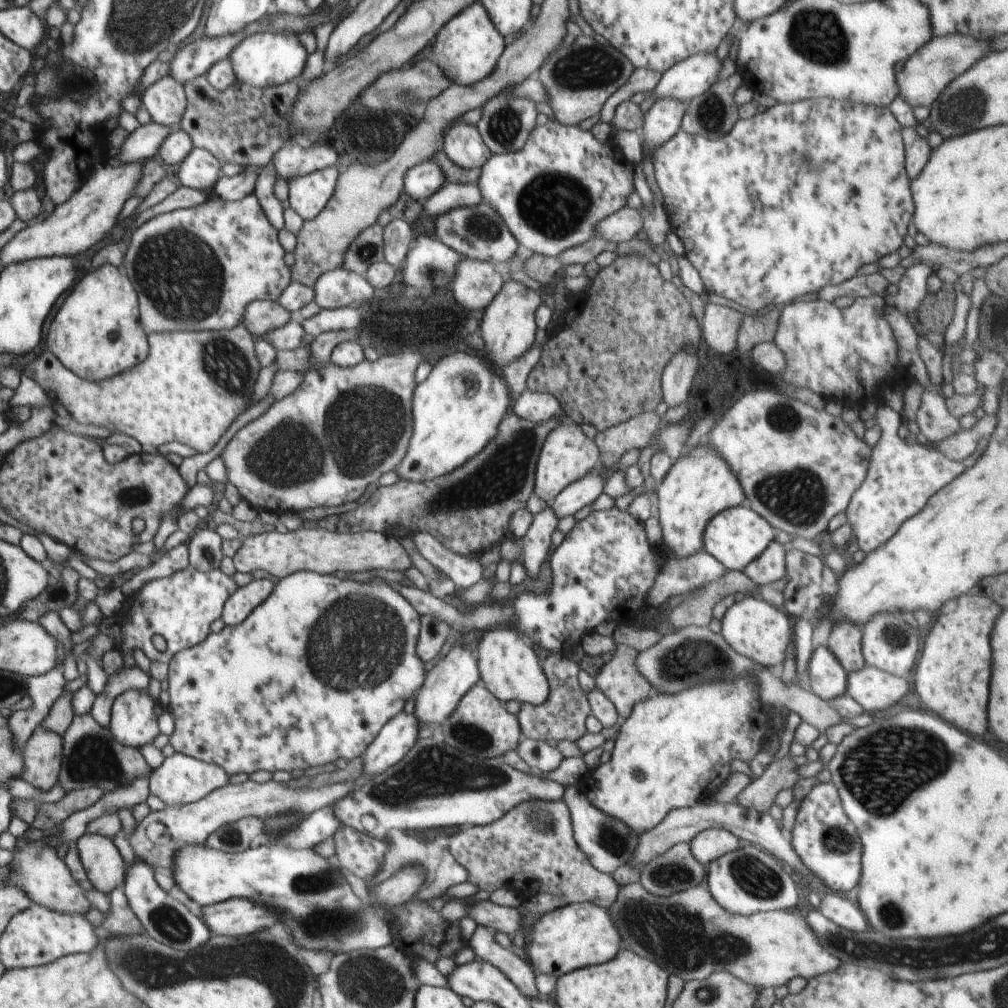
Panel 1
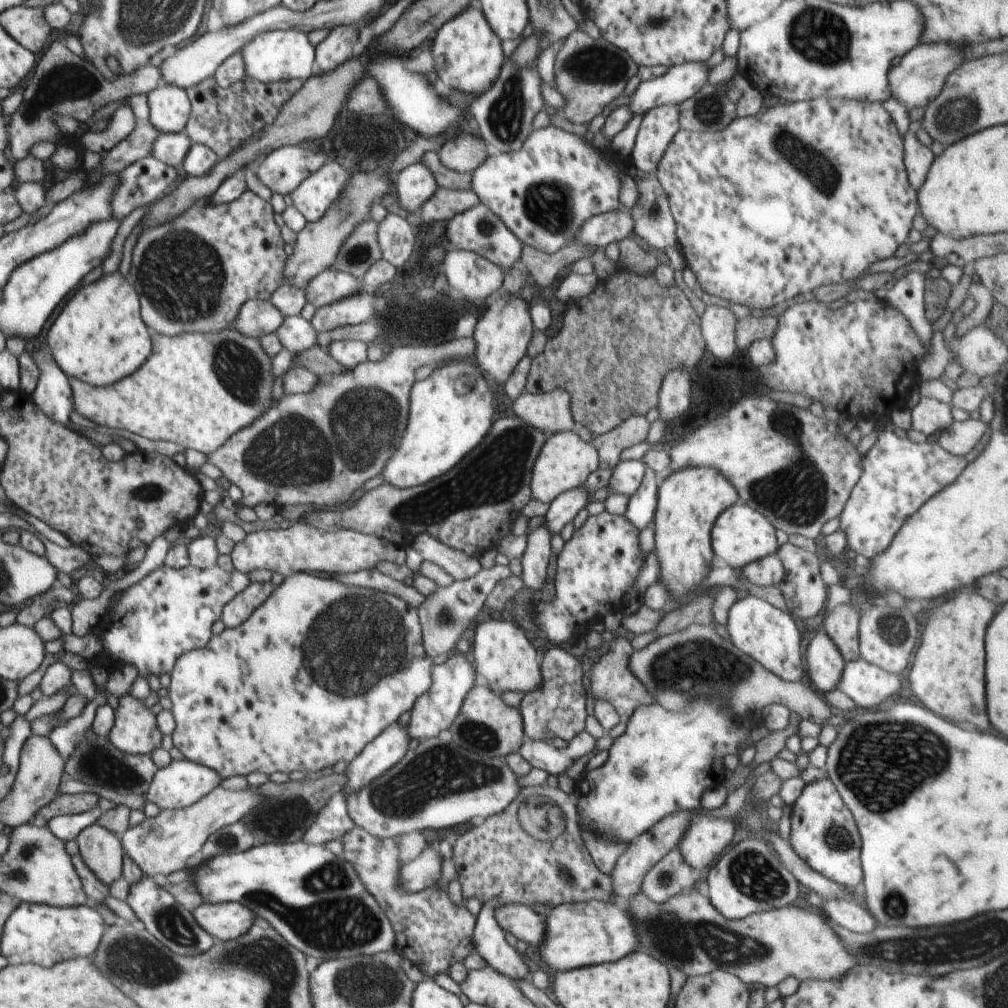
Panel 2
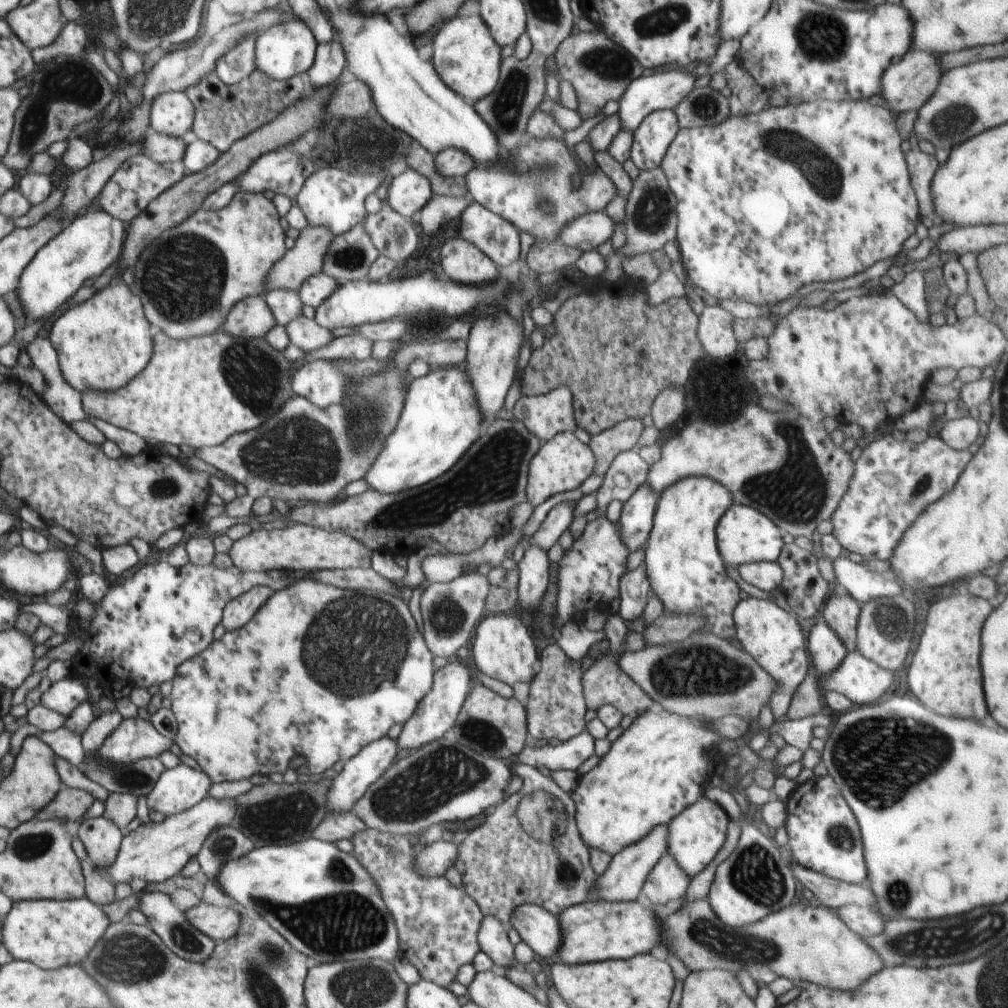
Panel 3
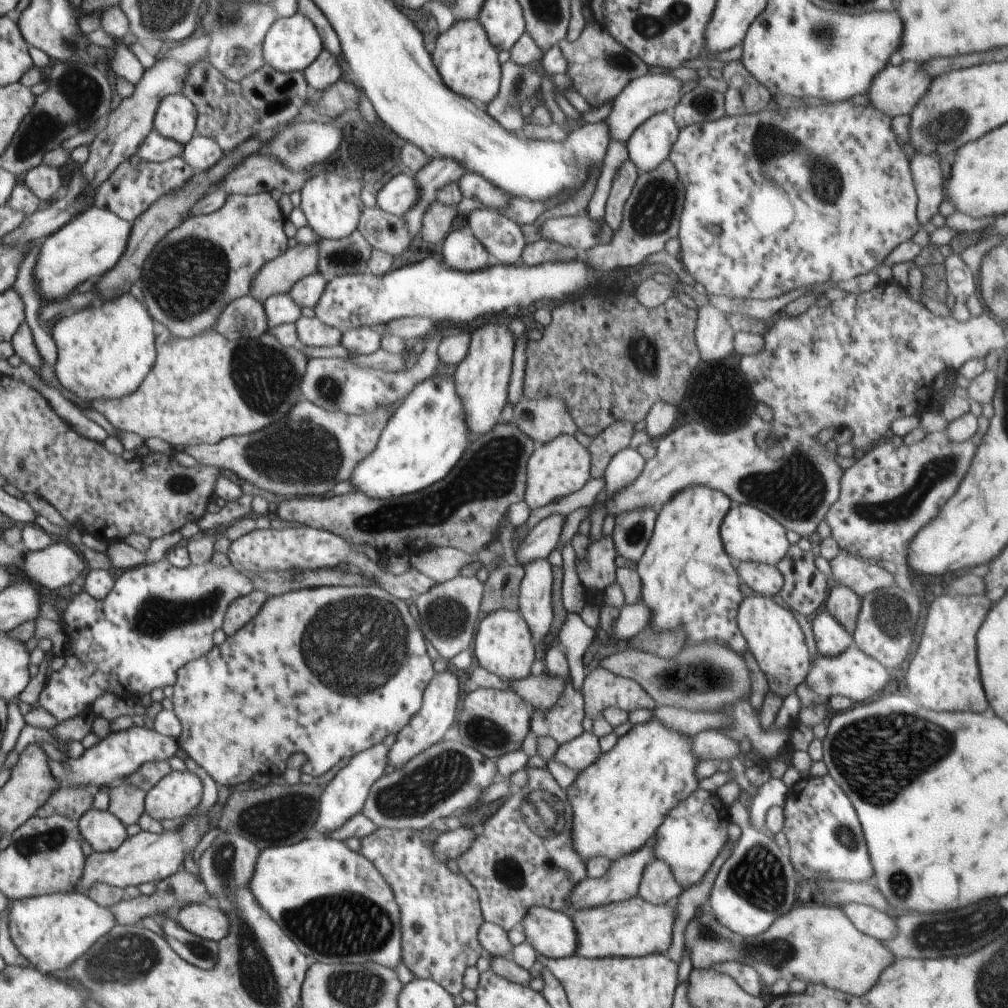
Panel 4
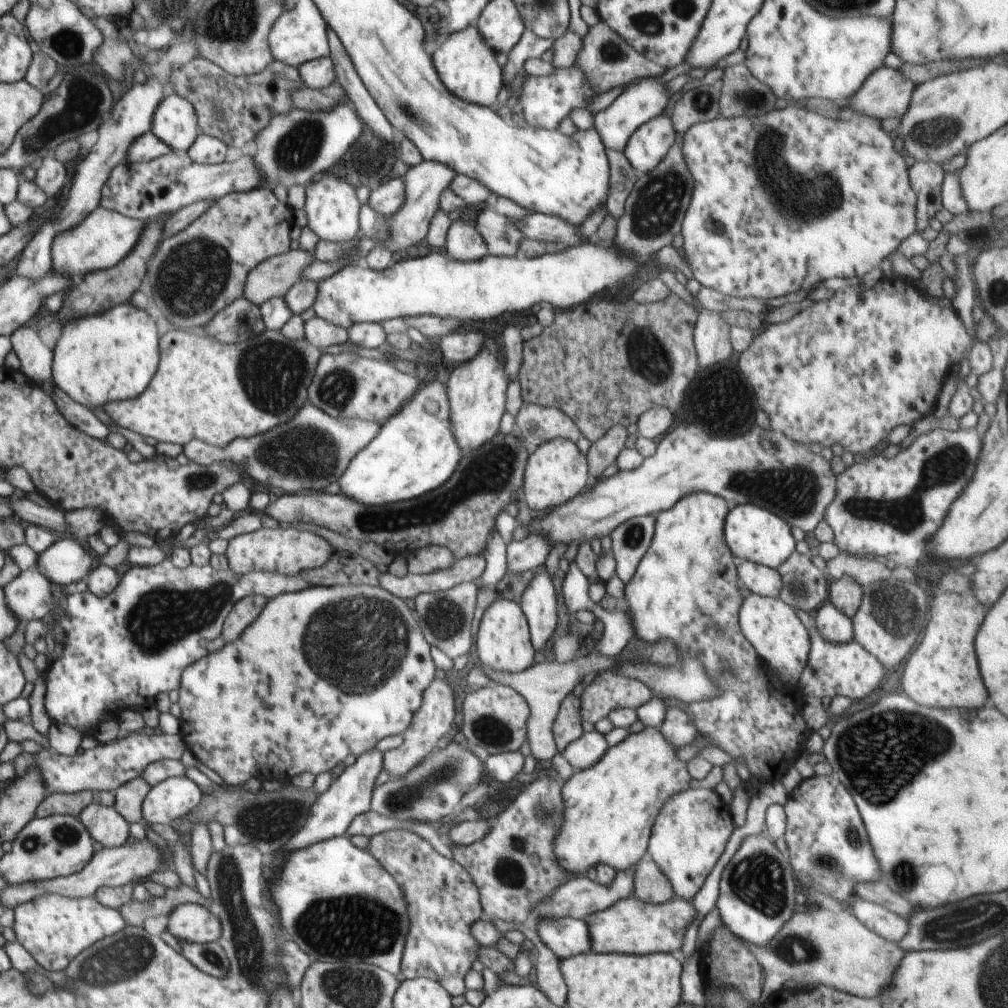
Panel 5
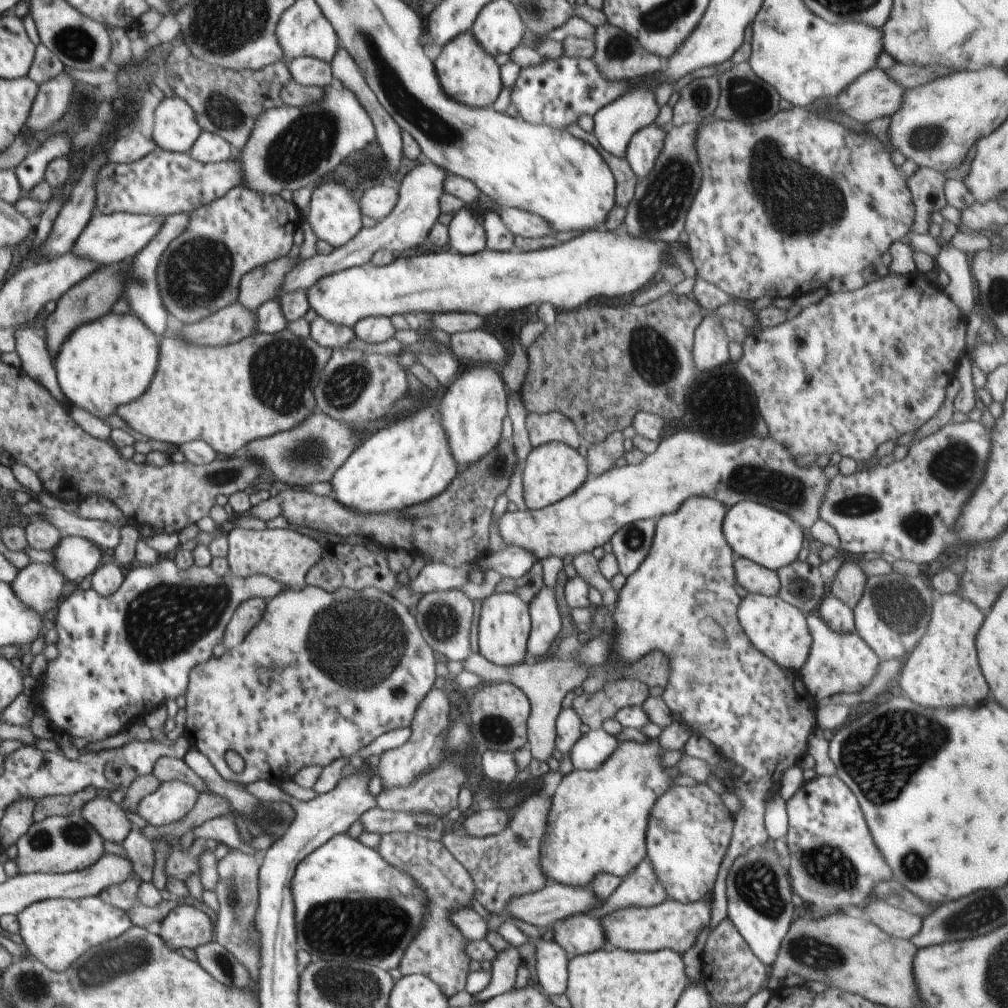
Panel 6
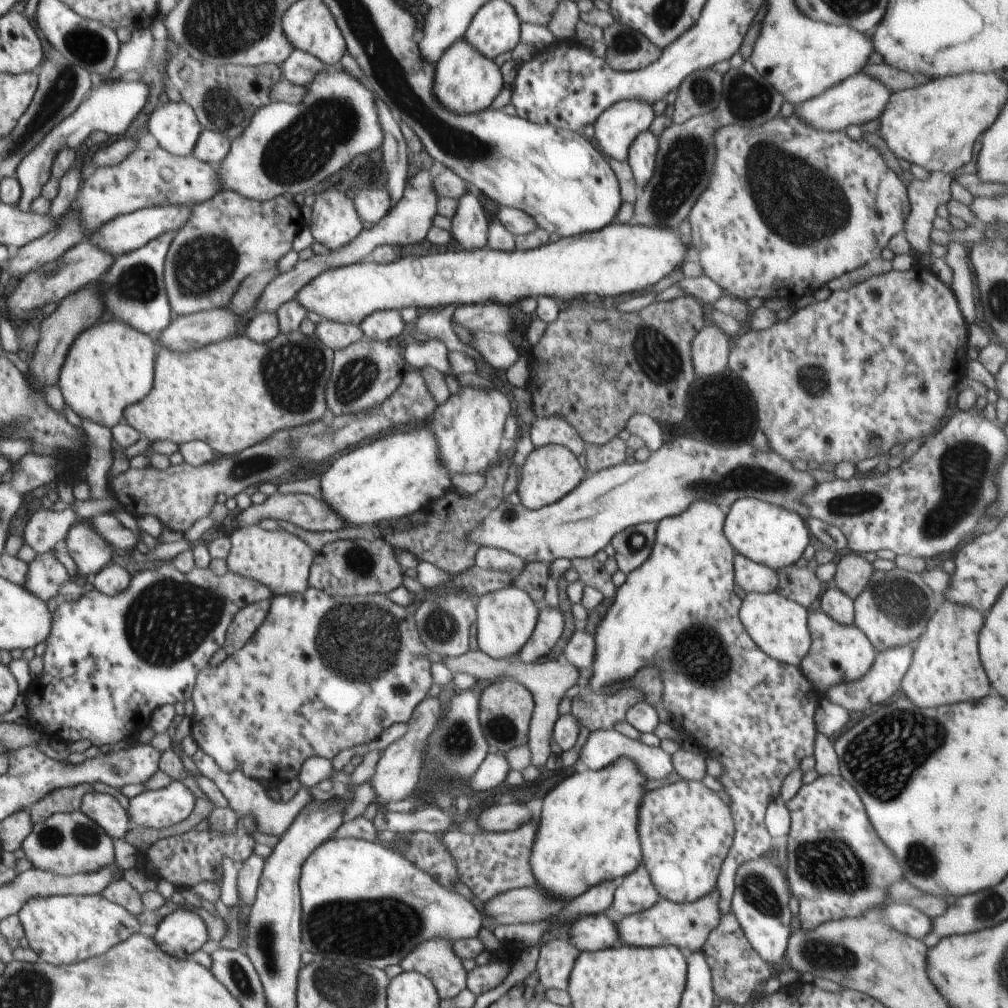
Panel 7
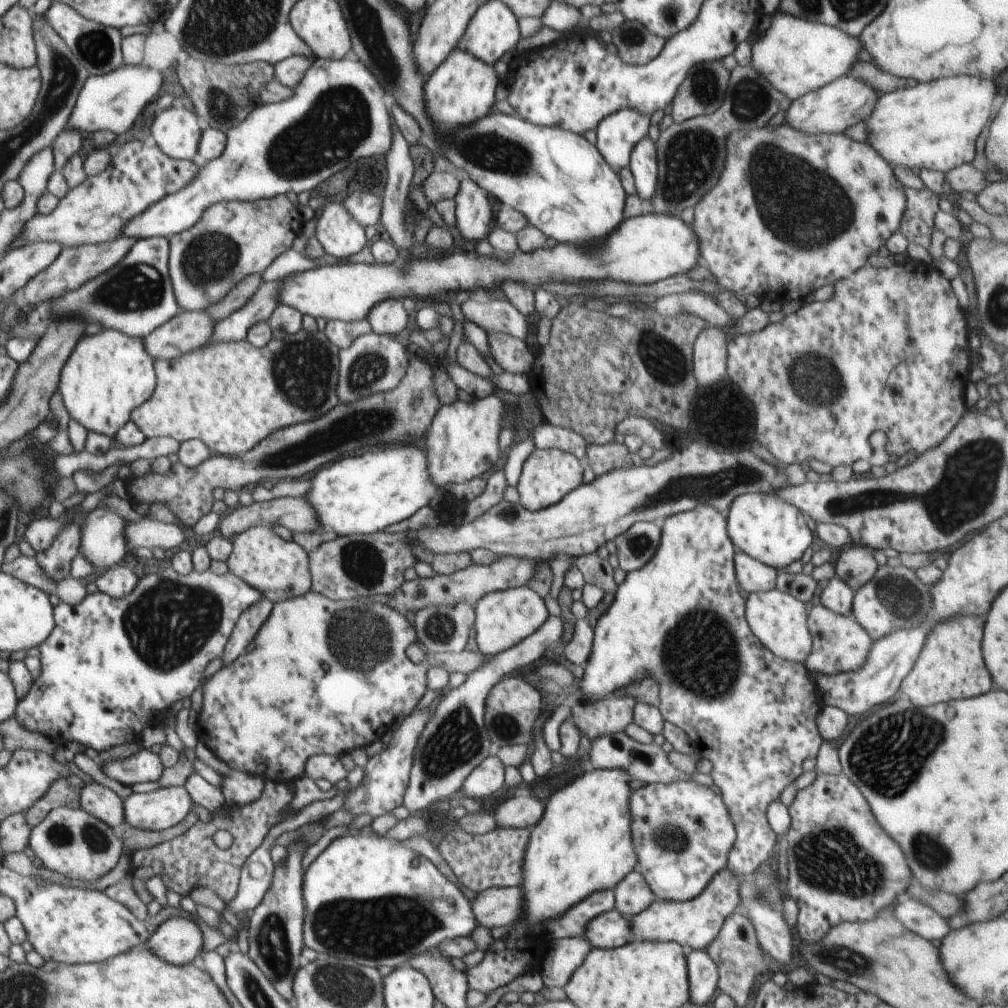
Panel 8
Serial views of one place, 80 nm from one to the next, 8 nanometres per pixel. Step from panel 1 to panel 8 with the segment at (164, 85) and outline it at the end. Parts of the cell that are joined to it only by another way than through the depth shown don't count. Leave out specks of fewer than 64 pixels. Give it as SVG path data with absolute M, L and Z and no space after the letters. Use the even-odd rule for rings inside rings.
M170 107L156 114L151 134L158 147L173 159L198 159L200 119L188 108Z

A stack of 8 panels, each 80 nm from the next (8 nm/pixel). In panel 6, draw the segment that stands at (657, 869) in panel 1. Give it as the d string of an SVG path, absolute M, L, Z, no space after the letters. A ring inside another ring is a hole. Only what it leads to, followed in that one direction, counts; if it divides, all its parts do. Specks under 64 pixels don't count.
M646 858L623 879L602 906L583 914L599 919L622 907L653 907L667 899L666 889L658 880L652 863Z

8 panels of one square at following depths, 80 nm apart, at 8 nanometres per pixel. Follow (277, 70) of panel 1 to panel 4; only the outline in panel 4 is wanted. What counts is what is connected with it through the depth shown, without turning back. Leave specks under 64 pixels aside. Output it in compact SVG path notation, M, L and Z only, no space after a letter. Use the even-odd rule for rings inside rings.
M297 12L290 18L279 16L277 20L270 26L264 42L262 42L262 54L264 54L264 62L270 64L274 70L278 72L297 72L304 71L308 68L324 50L322 38L316 30L316 26L312 24L310 18L306 18L304 14Z

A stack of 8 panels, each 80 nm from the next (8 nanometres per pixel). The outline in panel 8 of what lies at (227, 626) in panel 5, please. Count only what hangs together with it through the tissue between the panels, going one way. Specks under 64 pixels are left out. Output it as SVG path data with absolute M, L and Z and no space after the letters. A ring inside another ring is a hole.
M261 598L239 616L222 653L224 665L234 662L246 650L264 621L270 616L272 607L273 602L270 602L270 599Z

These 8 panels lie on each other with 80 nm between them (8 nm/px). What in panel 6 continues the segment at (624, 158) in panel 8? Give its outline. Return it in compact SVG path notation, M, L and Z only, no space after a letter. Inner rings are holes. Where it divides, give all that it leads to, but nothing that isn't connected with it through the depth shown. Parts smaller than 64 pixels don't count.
M648 87L632 89L596 112L593 116L593 132L595 133L600 146L602 146L606 152L609 152L614 156L624 157L628 143L632 136L634 136L634 133L638 132L641 128L654 123L654 120L656 120L656 117L659 114L659 110L652 89L649 89Z

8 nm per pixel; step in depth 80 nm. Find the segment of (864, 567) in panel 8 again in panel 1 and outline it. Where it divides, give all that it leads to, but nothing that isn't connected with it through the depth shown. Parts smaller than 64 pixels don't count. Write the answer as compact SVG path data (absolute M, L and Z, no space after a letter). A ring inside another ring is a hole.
M847 621L833 623L831 628L828 650L840 662L847 674L866 666L861 647L862 635L860 628Z

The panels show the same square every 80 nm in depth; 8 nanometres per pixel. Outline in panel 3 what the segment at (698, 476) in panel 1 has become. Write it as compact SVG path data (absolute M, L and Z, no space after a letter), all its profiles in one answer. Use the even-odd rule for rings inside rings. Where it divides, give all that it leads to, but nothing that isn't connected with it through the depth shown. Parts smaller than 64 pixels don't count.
M700 477L700 478L684 478L680 482L674 482L674 486L668 486L664 492L662 492L662 496L659 496L659 500L657 503L656 512L654 514L653 520L653 528L650 532L649 540L646 546L646 556L644 560L644 572L646 572L646 578L648 578L648 582L650 582L650 590L654 593L654 596L662 602L663 612L668 612L668 614L701 614L705 616L705 626L700 628L699 631L708 631L712 632L716 636L720 638L726 639L728 641L735 641L735 628L733 621L733 612L736 608L740 599L740 588L736 582L732 581L725 574L726 566L723 558L721 557L720 551L718 550L717 538L716 538L716 527L720 517L730 508L732 505L733 496L730 490L726 488L726 486L721 485L718 481L715 481L710 477Z

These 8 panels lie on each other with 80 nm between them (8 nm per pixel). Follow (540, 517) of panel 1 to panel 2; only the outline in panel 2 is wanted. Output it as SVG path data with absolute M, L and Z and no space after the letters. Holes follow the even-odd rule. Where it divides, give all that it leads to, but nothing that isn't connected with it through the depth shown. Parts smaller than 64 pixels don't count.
M545 522L534 528L527 537L527 546L521 557L522 580L524 586L532 590L540 589L545 583L546 570L550 564L551 532Z

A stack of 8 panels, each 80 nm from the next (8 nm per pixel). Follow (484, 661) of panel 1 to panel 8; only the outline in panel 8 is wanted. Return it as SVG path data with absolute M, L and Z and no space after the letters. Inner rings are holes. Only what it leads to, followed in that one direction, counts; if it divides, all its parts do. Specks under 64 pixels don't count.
M526 586L485 594L474 607L478 650L490 658L536 632L550 615L543 598Z

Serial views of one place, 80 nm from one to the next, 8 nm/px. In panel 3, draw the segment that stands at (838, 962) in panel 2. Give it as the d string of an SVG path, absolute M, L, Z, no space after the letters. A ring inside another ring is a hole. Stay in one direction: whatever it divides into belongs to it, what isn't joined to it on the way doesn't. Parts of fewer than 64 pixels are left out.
M696 899L684 903L678 910L668 916L657 914L661 923L661 945L670 954L684 962L686 968L693 972L722 969L736 973L748 973L754 980L770 984L776 978L783 976L794 984L799 981L828 986L834 990L852 990L866 982L871 974L877 973L883 966L883 960L870 948L859 934L850 930L845 922L834 912L820 904L808 906L790 904L783 909L774 911L768 916L754 921L741 929L729 927L722 923L712 910L707 899Z

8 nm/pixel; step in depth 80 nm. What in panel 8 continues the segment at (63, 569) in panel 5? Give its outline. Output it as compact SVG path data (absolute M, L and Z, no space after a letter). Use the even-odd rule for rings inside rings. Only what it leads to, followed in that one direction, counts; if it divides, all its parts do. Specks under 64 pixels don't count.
M96 507L81 524L79 554L93 565L98 572L120 563L125 552L123 528L128 520Z

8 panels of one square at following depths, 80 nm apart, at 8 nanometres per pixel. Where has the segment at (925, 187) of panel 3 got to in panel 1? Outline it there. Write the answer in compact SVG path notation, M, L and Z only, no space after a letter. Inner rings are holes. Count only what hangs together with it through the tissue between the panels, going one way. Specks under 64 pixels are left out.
M901 127L901 135L905 146L905 167L910 180L914 180L926 166L931 148L915 127Z

